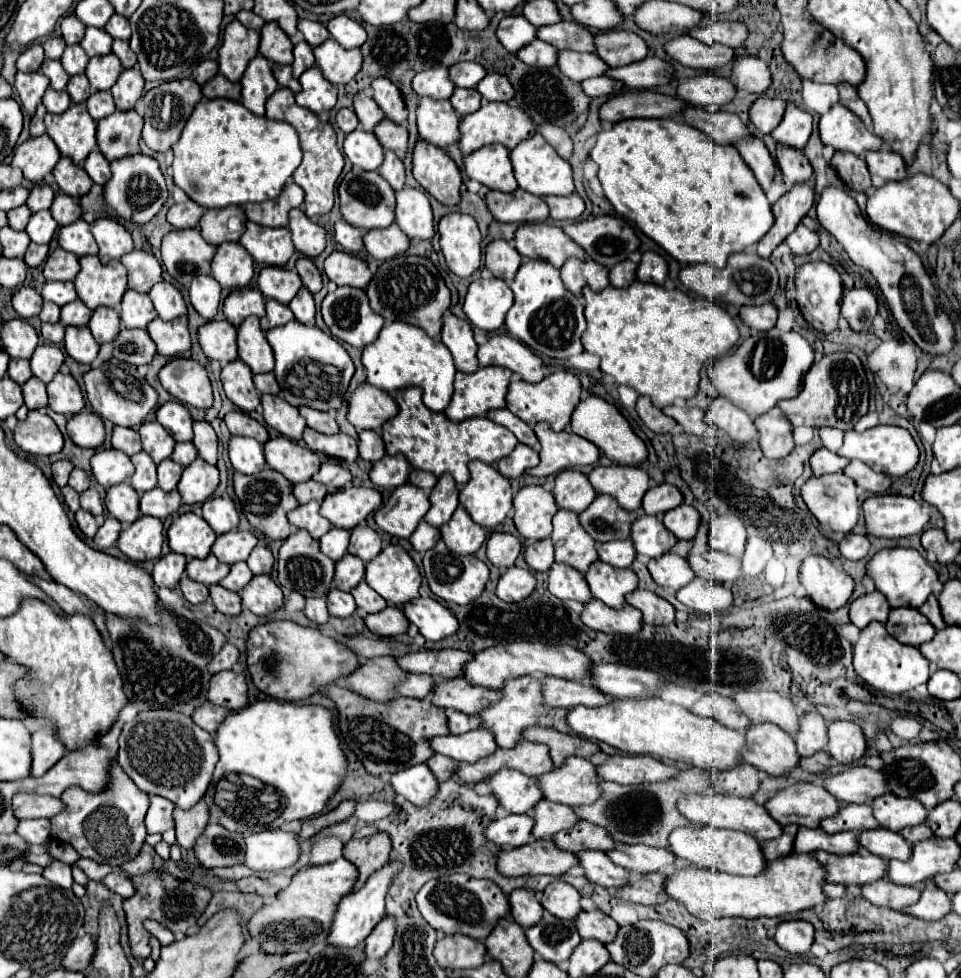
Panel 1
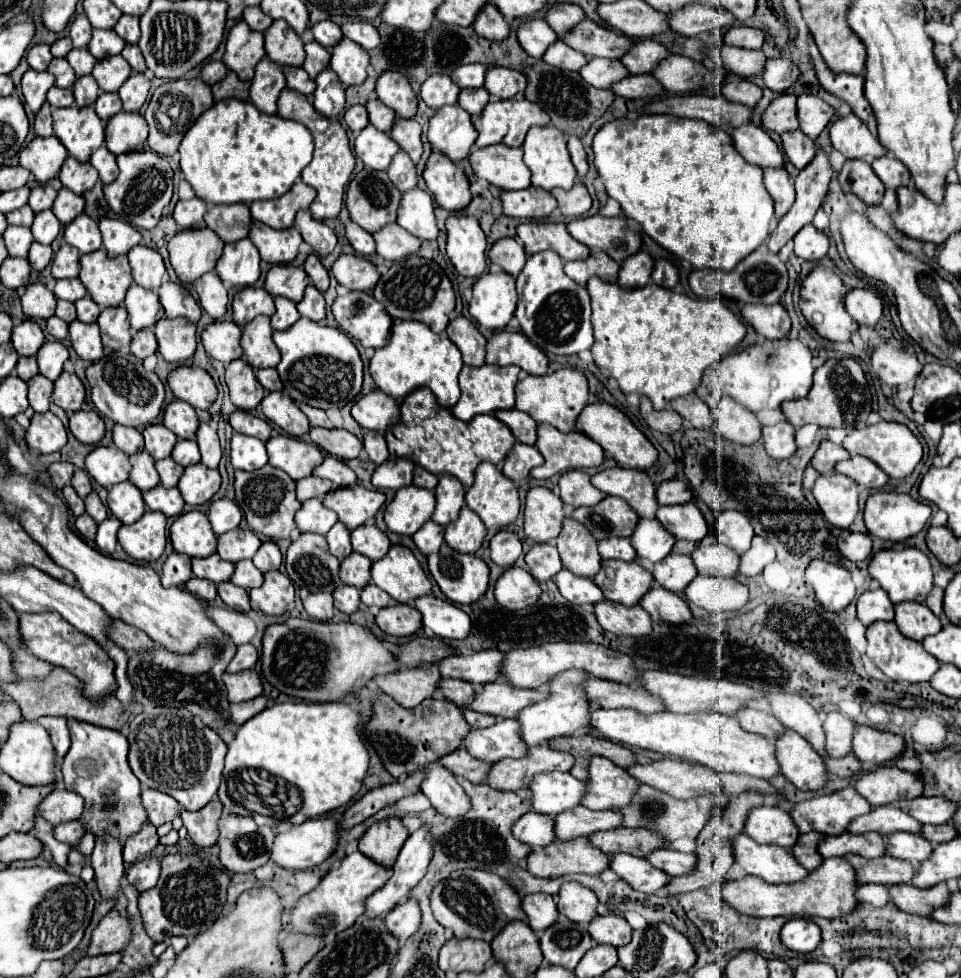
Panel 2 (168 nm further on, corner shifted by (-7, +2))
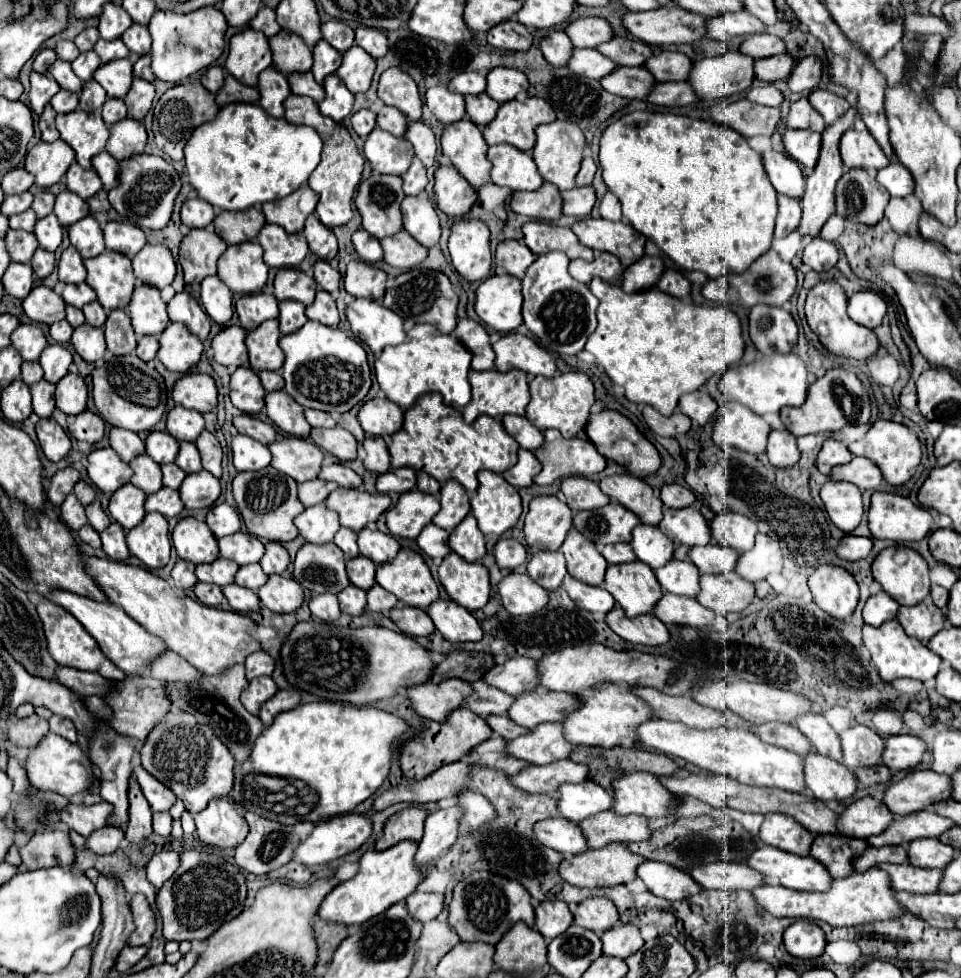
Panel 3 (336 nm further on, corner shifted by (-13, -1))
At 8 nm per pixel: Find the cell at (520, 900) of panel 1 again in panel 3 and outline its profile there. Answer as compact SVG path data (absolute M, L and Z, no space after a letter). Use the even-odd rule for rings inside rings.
M544 901L536 907L536 929L546 941L566 931L572 923L572 913L564 901Z

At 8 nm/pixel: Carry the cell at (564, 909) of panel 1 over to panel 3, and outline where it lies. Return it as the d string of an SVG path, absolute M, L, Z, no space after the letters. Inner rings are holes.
M590 897L586 901L582 901L574 913L574 923L596 931L596 933L604 933L610 927L614 927L618 923L618 909L614 907L614 903L606 897Z

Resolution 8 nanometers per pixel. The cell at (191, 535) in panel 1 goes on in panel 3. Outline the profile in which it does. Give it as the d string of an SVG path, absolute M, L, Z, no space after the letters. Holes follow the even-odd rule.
M186 517L174 527L174 547L178 555L194 565L218 559L218 539L204 521Z

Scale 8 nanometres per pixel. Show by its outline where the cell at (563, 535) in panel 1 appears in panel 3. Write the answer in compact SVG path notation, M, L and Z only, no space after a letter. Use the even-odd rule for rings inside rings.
M570 529L566 535L566 541L562 543L560 551L566 557L568 563L568 573L588 585L602 585L604 583L604 573L606 573L606 559L598 553L596 545L584 535L580 535L576 529Z

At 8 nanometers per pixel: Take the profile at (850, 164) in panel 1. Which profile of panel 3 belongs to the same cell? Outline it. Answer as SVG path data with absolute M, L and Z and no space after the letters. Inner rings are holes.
M850 169L836 185L836 213L854 223L876 225L888 201L890 195L866 169Z

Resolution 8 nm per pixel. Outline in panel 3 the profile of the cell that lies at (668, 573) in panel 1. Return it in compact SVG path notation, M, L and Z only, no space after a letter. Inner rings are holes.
M670 559L664 567L658 567L654 573L662 589L668 593L696 597L700 591L700 585L698 585L700 575L698 575L696 565L690 561Z

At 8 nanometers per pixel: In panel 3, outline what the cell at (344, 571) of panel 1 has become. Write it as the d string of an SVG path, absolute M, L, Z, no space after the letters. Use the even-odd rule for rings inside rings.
M354 557L346 563L348 569L348 579L352 581L352 585L368 591L376 581L374 581L374 571L376 571L376 563L372 563L372 559L368 557Z

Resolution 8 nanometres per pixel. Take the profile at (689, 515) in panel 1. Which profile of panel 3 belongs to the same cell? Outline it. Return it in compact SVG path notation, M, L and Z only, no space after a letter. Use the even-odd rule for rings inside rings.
M694 507L688 509L664 509L664 519L658 523L676 545L708 545L712 541L708 523Z

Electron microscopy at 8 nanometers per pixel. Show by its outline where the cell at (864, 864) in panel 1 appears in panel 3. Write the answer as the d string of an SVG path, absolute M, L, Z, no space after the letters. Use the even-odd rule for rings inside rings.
M910 863L904 865L878 865L880 869L888 871L892 889L894 891L910 891L910 893L936 893L940 885L940 869L920 869L912 867Z

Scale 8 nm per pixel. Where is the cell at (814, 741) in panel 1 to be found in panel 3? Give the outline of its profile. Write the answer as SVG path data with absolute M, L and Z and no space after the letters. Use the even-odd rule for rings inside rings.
M856 725L840 733L840 739L842 739L846 767L858 769L858 767L874 767L882 763L884 739L876 731L864 725Z

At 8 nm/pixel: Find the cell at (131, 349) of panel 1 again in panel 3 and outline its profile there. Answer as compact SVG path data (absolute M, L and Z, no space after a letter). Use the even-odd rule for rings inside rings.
M140 337L138 339L138 347L136 347L136 355L142 361L152 361L158 353L158 339L156 337Z

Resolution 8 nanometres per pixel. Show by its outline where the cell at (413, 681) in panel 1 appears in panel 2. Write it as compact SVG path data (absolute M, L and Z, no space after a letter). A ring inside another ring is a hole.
M442 678L436 686L436 692L444 696L446 700L454 702L456 706L466 706L472 696L474 696L474 686L462 680L452 680L452 678Z

